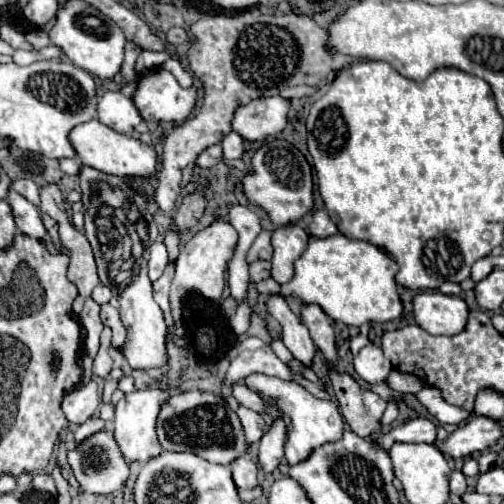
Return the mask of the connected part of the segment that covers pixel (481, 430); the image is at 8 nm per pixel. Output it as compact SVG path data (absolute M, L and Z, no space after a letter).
M474 416L472 420L468 420L464 428L454 430L442 442L436 440L434 446L450 458L466 458L474 452L482 452L486 448L496 446L500 438L502 438L502 426L498 422L486 420L484 416Z

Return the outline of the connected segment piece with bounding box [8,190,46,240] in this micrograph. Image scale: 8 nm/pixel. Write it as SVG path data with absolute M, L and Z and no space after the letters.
M14 190L8 192L8 202L12 206L18 230L24 236L30 236L34 240L44 240L46 228L44 228L44 224L40 220L40 210L34 204L30 204L24 196L20 196L18 192L14 192Z

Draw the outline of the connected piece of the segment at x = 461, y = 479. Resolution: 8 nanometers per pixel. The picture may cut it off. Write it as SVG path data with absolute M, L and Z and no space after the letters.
M452 472L450 476L450 492L456 494L456 496L462 496L464 492L468 490L468 484L466 484L466 476L462 472Z

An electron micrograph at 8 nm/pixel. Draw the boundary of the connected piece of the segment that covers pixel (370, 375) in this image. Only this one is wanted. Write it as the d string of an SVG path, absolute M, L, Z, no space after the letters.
M368 344L356 354L354 370L362 380L366 380L370 384L378 384L378 382L386 380L386 376L392 370L392 364L390 364L390 360L386 360L386 356L382 354L382 350L378 346Z

